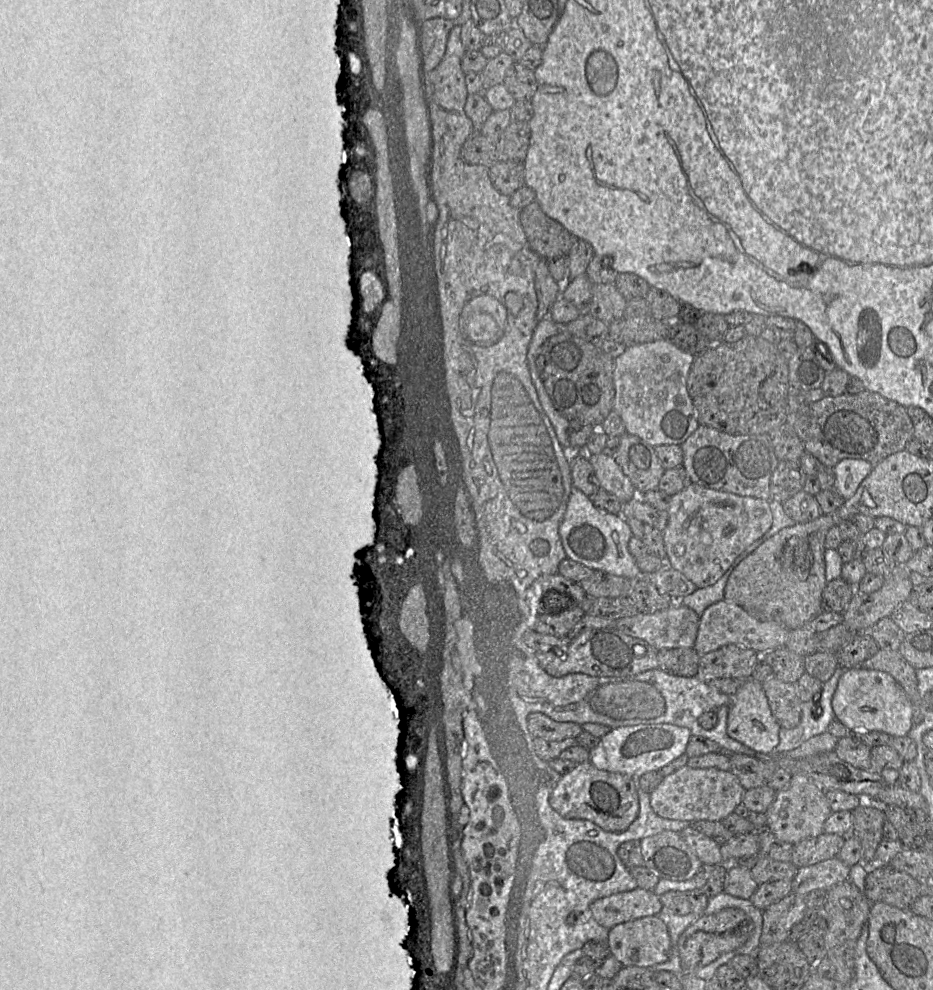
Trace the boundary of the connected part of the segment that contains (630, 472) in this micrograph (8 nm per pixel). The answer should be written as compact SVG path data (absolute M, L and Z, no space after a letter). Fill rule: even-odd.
M627 432L620 436L620 446L615 460L630 479L638 494L657 489L666 470L658 458L654 446Z

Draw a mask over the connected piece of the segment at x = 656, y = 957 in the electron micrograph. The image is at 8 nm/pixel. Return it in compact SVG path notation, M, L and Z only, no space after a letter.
M646 916L618 924L609 930L607 945L610 955L623 966L653 969L665 963L671 956L671 939L667 925L657 916Z

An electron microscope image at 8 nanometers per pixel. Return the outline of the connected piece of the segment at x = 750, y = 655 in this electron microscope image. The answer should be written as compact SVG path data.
M726 645L700 656L698 677L704 680L748 679L761 656L745 647Z

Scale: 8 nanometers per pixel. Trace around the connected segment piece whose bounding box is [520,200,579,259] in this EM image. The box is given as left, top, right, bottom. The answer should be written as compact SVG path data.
M536 200L520 210L520 222L529 247L542 259L568 256L579 240L559 222L548 217Z

